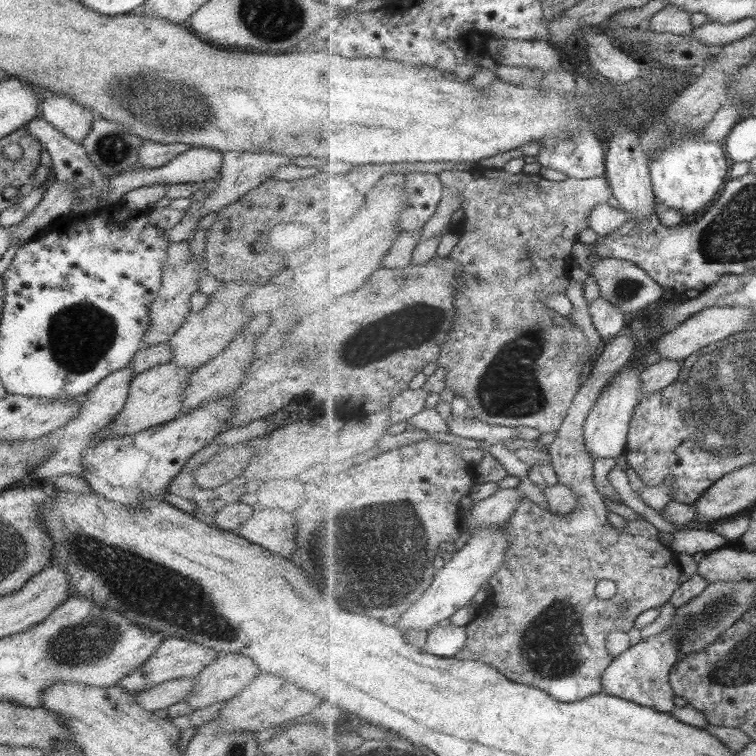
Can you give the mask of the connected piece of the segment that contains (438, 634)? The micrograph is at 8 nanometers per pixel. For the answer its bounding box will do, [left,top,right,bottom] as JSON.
[425,626,469,658]

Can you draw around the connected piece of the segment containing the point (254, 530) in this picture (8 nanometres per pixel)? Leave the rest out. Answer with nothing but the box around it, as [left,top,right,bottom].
[238,508,297,558]

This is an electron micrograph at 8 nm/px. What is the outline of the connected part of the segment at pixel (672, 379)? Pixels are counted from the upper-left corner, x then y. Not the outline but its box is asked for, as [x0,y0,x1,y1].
[641,358,684,400]

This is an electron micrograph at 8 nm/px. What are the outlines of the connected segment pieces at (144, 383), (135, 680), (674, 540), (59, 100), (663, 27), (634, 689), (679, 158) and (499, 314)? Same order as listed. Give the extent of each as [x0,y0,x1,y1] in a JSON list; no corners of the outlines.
[[111,362,194,437],[119,636,219,693],[662,527,733,555],[40,94,93,143],[647,6,696,35],[605,630,682,712],[651,132,730,218],[438,168,614,434]]

